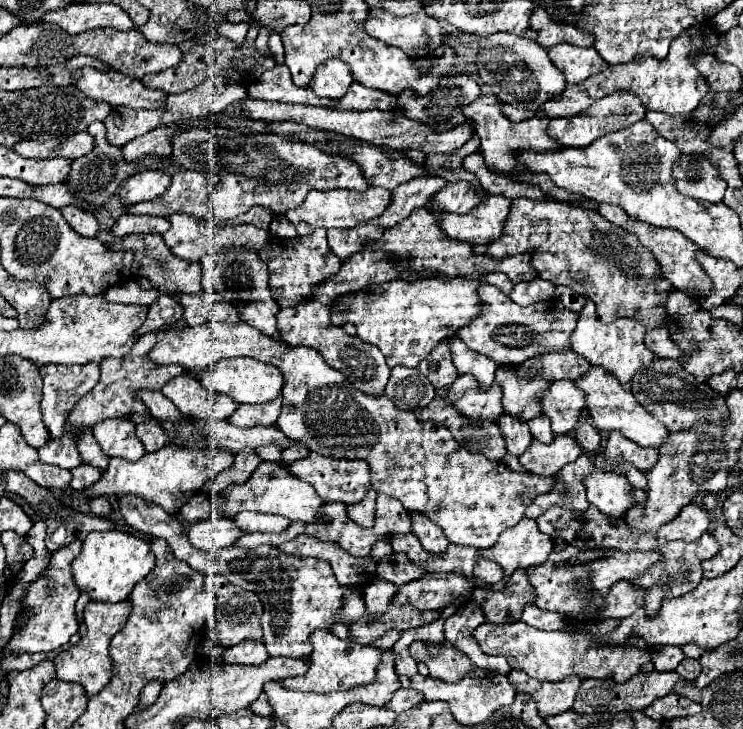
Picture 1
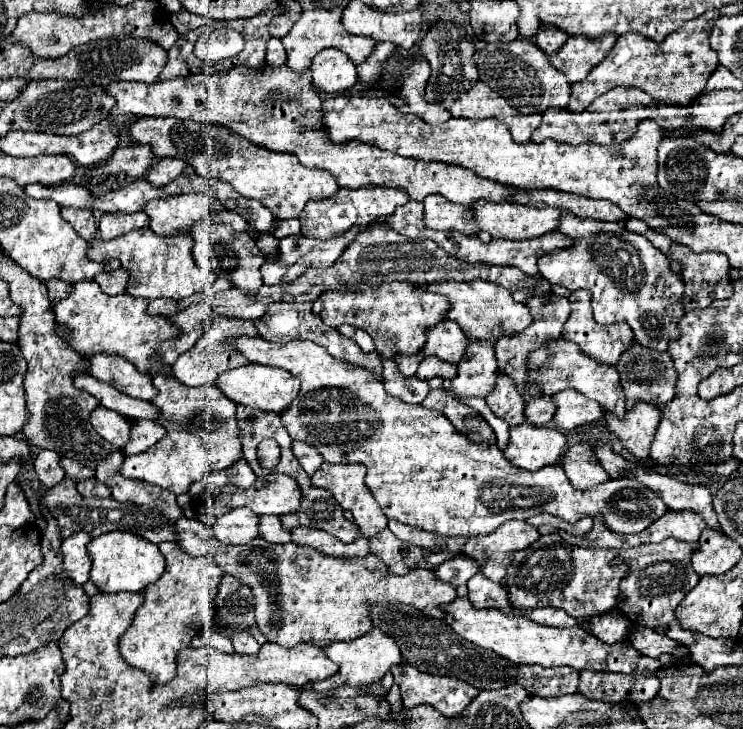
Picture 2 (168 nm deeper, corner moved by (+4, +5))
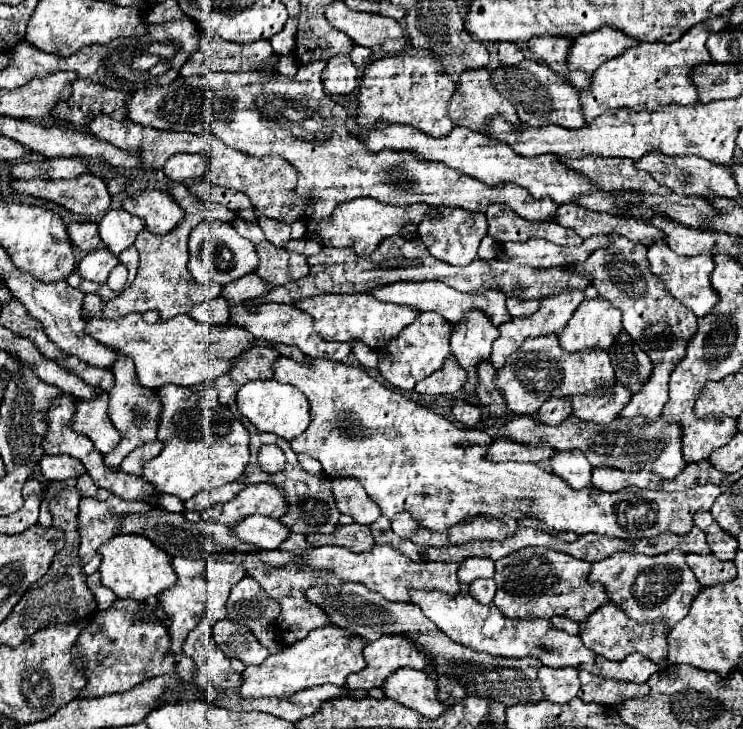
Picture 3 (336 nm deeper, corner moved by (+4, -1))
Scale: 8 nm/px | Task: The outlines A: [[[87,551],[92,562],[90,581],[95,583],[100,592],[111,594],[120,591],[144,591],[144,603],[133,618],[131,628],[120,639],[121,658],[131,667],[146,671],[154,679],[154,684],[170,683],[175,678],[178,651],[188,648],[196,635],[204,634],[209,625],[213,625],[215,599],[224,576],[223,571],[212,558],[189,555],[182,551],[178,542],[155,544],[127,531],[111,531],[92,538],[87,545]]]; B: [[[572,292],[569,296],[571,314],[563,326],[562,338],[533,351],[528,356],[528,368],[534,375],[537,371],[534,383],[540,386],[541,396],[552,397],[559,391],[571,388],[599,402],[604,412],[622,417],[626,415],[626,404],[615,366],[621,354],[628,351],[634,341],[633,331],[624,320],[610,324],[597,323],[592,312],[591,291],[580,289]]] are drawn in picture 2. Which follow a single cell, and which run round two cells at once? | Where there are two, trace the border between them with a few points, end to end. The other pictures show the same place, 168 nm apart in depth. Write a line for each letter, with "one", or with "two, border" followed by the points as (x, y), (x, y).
A: two, border (158, 544), (158, 550), (165, 562), (164, 570), (159, 578), (149, 584), (144, 590)
B: two, border (562, 338), (573, 341), (588, 356), (599, 362), (614, 366)

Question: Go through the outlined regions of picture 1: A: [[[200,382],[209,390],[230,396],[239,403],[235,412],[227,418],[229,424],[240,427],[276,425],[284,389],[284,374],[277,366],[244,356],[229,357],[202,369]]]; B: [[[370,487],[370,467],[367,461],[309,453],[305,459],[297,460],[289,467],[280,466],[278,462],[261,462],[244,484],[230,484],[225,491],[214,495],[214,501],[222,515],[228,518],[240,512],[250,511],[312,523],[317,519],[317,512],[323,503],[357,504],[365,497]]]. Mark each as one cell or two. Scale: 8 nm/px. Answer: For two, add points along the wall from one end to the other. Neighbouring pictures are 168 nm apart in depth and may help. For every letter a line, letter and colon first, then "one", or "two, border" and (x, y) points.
A: two, border (282, 394), (280, 393), (268, 402), (239, 404)
B: two, border (288, 467), (288, 471), (298, 479), (306, 481), (323, 502)

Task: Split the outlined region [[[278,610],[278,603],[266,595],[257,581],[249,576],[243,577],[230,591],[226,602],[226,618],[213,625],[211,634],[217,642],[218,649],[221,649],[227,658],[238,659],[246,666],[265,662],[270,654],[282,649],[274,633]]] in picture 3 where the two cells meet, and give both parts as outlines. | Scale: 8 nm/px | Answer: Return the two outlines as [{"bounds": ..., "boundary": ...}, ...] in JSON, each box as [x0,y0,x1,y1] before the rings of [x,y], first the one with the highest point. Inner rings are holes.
[{"bounds":[226,576,282,654],"boundary":[[[245,576],[230,591],[226,602],[226,619],[245,626],[256,641],[274,654],[282,649],[274,633],[278,610],[278,603],[266,595],[257,581]]]},{"bounds":[211,619,270,665],"boundary":[[[229,619],[217,621],[211,631],[218,649],[227,658],[238,659],[245,665],[260,665],[270,656],[270,652],[256,641],[253,633],[239,623]]]}]

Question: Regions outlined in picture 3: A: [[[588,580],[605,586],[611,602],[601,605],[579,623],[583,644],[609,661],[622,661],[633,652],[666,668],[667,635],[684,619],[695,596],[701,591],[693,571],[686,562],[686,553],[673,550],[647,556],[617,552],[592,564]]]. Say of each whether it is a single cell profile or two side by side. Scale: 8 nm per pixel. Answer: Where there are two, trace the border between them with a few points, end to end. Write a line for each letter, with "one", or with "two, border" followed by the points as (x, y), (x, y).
A: two, border (611, 602), (626, 616), (636, 622), (657, 623), (667, 632)

